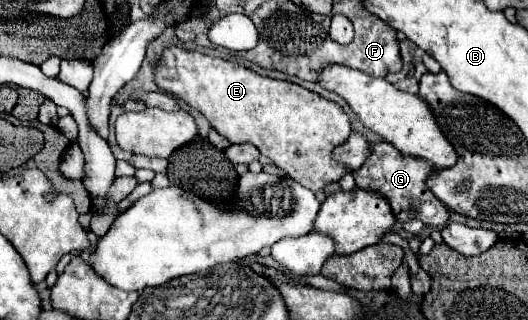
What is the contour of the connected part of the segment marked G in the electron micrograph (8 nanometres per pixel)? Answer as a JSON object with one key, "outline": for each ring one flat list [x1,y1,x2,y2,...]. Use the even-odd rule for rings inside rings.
{"outline":[[371,143,369,151,371,155,365,159,365,163,357,171,353,171,357,187,383,193,389,199,393,213,401,223,411,219,421,219,425,225,431,225,431,227,447,225,447,219,449,219,447,207,425,185,427,175,433,173,433,165,429,165,425,159,403,157,389,143]]}

